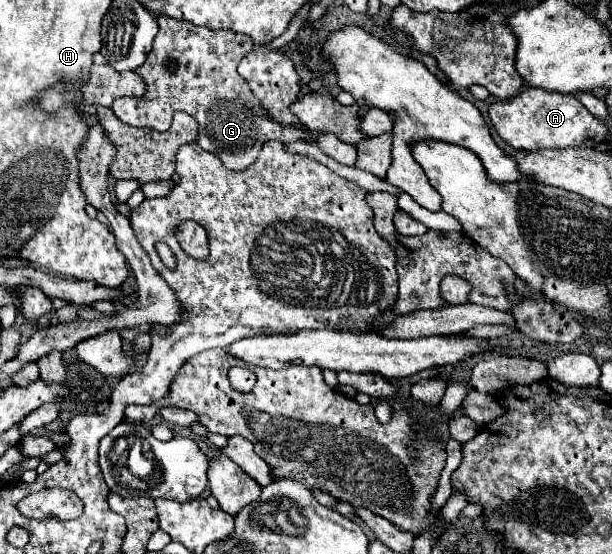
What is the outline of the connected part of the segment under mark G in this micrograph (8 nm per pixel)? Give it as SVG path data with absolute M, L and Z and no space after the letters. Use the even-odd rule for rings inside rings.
M161 16L157 18L159 22L159 34L153 40L153 48L145 60L135 72L145 80L147 90L143 96L135 98L117 98L111 104L113 114L123 122L133 128L151 128L151 130L169 130L173 115L177 111L187 112L199 120L199 138L197 142L203 146L203 150L209 150L217 154L223 162L225 168L229 170L243 170L249 164L255 162L259 148L267 140L279 140L279 142L309 142L305 134L297 134L297 130L285 130L285 126L277 126L273 118L269 120L269 114L257 106L257 98L249 94L249 86L245 86L245 80L237 74L237 64L241 58L245 58L253 50L253 40L245 34L237 34L231 30L209 30L205 26L197 26L185 20L175 20ZM175 58L177 60L177 70L167 72L167 60Z

